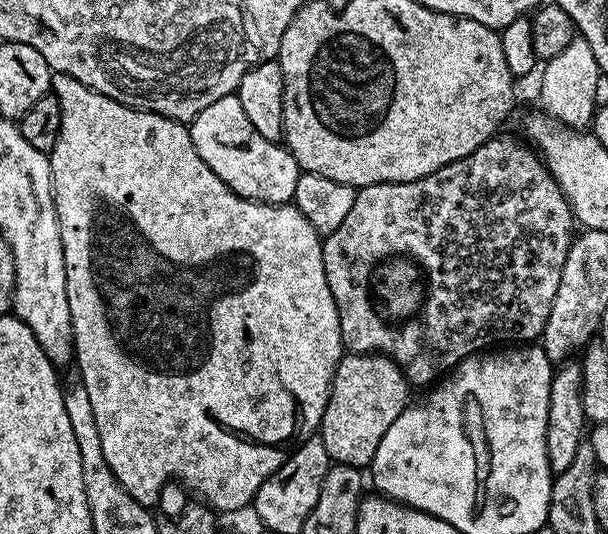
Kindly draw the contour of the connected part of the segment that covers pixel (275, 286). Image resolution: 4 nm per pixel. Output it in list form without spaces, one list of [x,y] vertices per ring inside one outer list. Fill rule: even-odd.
[[[54,73],[52,75],[51,90],[59,100],[61,123],[59,124],[59,140],[55,140],[55,148],[49,154],[49,167],[53,181],[53,203],[59,220],[59,232],[63,240],[63,260],[67,272],[67,304],[71,308],[75,367],[77,366],[78,372],[81,373],[80,385],[87,388],[87,400],[91,400],[91,409],[95,411],[95,424],[99,424],[99,441],[103,444],[103,455],[107,460],[107,465],[126,492],[134,497],[139,504],[148,508],[155,507],[161,489],[172,478],[178,478],[187,489],[194,490],[197,493],[194,495],[212,506],[214,511],[241,510],[244,506],[248,507],[252,503],[253,497],[259,492],[261,485],[284,464],[287,447],[290,445],[289,437],[292,436],[293,429],[297,426],[297,418],[310,422],[313,428],[320,427],[321,417],[327,408],[333,373],[343,357],[339,312],[335,308],[335,300],[331,296],[331,288],[327,284],[327,276],[323,268],[322,235],[317,234],[315,228],[311,228],[307,216],[303,216],[303,212],[299,212],[292,204],[252,202],[249,198],[241,198],[231,188],[227,188],[227,184],[223,184],[223,180],[219,180],[219,176],[215,176],[215,172],[211,172],[211,168],[207,168],[207,164],[203,164],[203,156],[199,156],[199,152],[195,152],[195,144],[191,140],[186,123],[177,122],[174,118],[165,118],[161,114],[153,114],[150,110],[136,110],[133,106],[124,106],[121,102],[116,102],[95,92],[91,87],[84,86],[82,82],[66,74]]]

